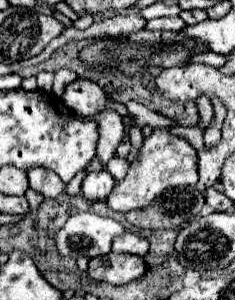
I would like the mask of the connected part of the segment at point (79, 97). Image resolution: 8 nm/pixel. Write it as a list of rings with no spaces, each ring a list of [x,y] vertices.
[[[80,77],[76,81],[72,81],[70,85],[66,85],[66,89],[62,93],[62,101],[76,115],[96,115],[104,109],[115,109],[122,117],[125,126],[124,139],[116,149],[116,154],[119,157],[127,158],[131,148],[128,133],[130,114],[123,103],[112,101],[96,81],[80,79]]]

